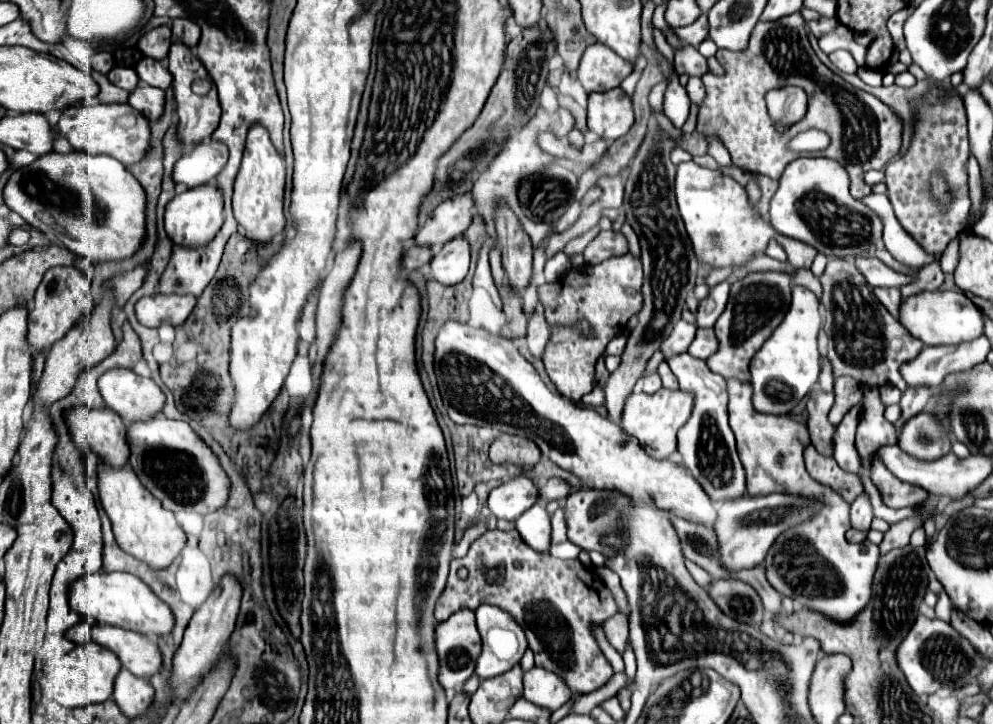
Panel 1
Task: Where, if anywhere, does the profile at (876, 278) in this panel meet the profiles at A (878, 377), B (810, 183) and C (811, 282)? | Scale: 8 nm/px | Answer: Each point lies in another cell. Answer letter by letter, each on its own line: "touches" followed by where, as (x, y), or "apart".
A: touches (861, 274)
B: touches (862, 256)
C: apart

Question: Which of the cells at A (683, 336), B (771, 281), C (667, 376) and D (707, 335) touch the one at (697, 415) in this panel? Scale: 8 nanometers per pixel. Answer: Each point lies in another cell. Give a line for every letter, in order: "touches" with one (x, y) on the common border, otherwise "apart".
A: touches (677, 355)
B: touches (714, 372)
C: touches (674, 374)
D: touches (696, 357)

